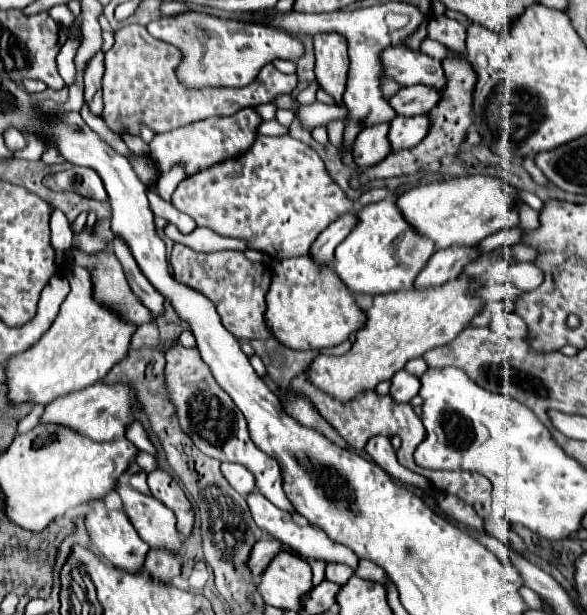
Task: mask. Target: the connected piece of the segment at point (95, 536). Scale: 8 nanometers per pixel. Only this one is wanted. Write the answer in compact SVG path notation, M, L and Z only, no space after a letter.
M93 501L93 511L87 515L85 525L91 535L93 545L105 555L105 559L111 565L117 565L117 569L123 569L127 573L139 573L143 569L149 545L145 541L141 541L141 537L133 529L129 517L125 515L125 511L109 511L103 505L103 501Z

